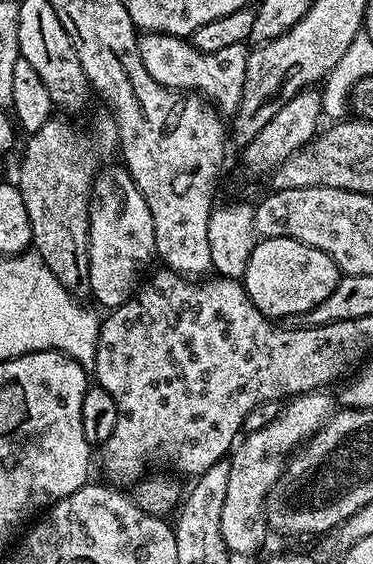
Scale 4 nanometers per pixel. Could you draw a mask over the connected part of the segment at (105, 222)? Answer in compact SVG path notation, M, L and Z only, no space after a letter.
M124 167L118 169L105 168L95 179L90 200L89 213L89 283L91 296L106 309L120 306L134 294L142 269L154 259L155 226L152 222L151 210L143 194L136 188L132 177Z

